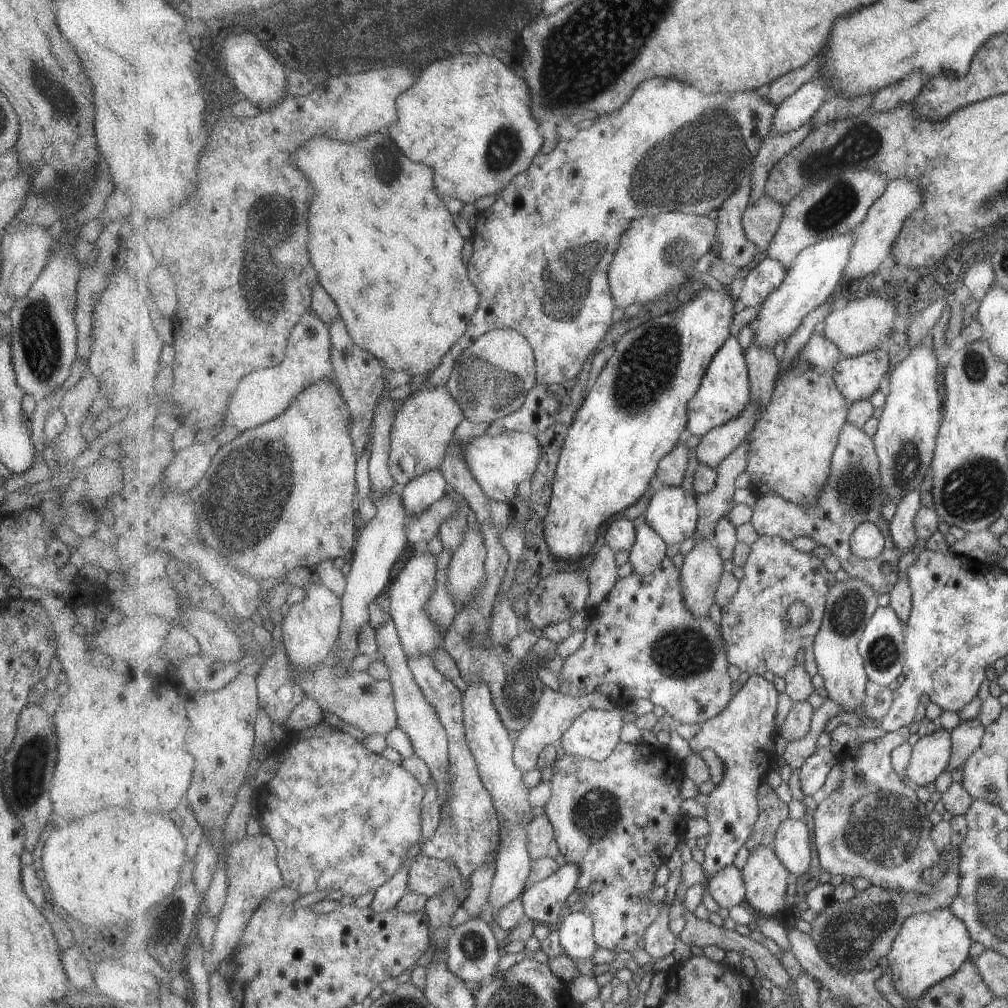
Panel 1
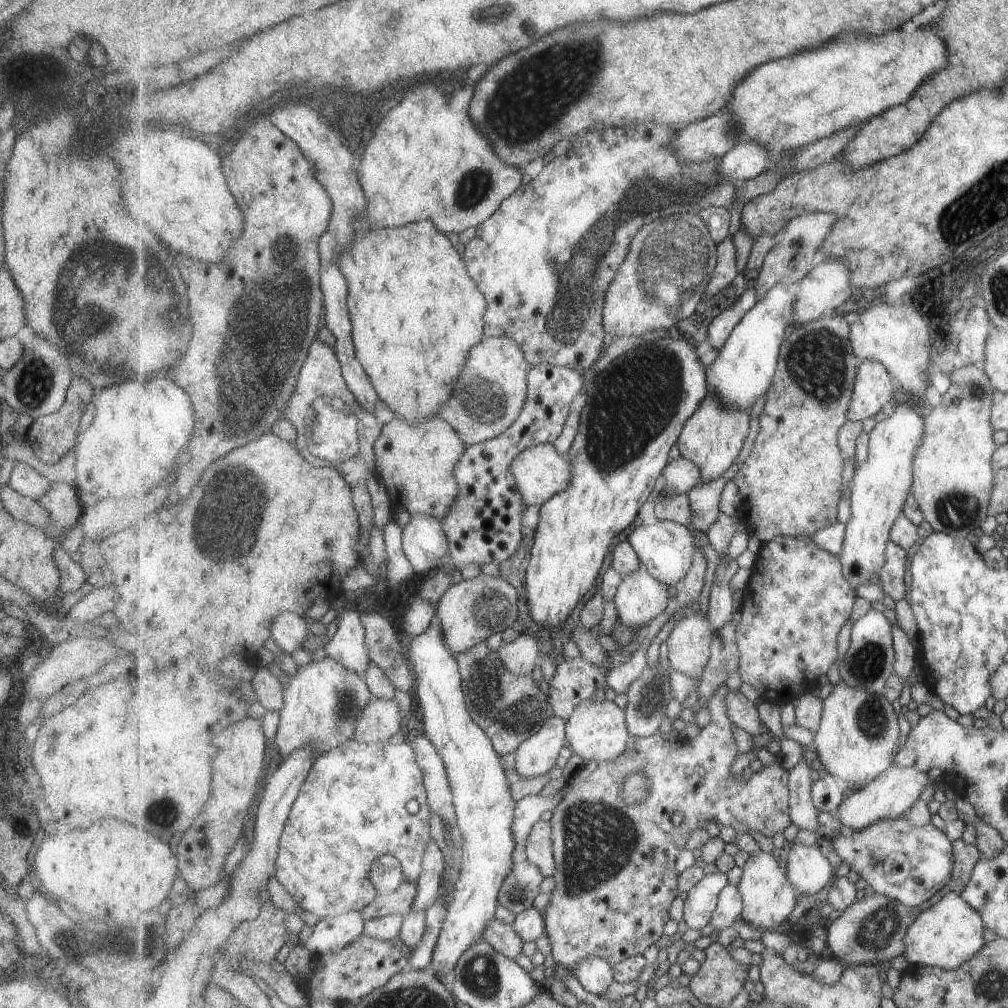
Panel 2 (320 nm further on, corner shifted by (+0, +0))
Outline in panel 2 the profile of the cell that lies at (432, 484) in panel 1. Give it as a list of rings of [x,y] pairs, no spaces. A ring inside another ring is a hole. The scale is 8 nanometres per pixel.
[[[411,513],[404,527],[403,549],[417,573],[445,567],[449,541],[442,521],[429,514]]]

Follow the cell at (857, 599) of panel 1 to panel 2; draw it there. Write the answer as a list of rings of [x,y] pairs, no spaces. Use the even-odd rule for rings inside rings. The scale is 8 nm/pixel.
[[[842,678],[823,692],[824,710],[812,746],[828,773],[837,776],[855,791],[867,788],[879,774],[893,766],[899,740],[899,718],[893,704],[882,693],[851,686]]]

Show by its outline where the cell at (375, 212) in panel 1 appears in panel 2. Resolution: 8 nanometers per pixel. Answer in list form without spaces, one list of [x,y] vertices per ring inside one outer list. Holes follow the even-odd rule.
[[[359,214],[359,216],[353,218],[351,226],[355,228],[355,242],[351,242],[352,246],[342,253],[340,267],[349,284],[348,308],[353,326],[356,356],[363,364],[363,369],[367,372],[367,375],[371,378],[380,399],[388,405],[388,408],[394,413],[394,417],[401,418],[401,420],[417,426],[417,422],[421,422],[429,416],[437,416],[439,410],[443,408],[443,404],[447,404],[451,400],[455,389],[454,383],[457,382],[459,374],[463,372],[471,350],[485,338],[484,317],[488,310],[488,301],[478,288],[478,284],[470,276],[466,261],[457,252],[458,248],[451,242],[449,235],[441,232],[435,226],[433,220],[411,222],[401,226],[371,228],[365,215]]]

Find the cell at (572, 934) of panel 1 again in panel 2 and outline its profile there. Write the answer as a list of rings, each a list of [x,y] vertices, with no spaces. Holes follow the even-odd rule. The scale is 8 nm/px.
[[[596,955],[577,962],[574,974],[588,992],[597,995],[609,992],[609,986],[616,982],[612,965]]]

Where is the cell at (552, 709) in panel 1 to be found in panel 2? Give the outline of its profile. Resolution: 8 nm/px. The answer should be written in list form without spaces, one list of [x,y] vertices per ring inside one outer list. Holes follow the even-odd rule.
[[[552,715],[538,734],[531,736],[518,750],[515,750],[516,772],[521,777],[530,778],[549,774],[556,767],[559,752],[566,743],[566,721]]]

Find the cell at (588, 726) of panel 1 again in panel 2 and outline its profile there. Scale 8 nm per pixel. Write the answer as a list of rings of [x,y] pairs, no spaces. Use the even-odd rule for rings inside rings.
[[[592,698],[581,702],[581,704],[575,708],[571,718],[566,721],[566,741],[569,743],[569,748],[573,753],[579,755],[584,762],[609,762],[618,758],[627,750],[627,744],[630,742],[630,737],[633,733],[628,726],[626,710],[619,708],[615,702],[606,699],[599,702],[599,700]]]

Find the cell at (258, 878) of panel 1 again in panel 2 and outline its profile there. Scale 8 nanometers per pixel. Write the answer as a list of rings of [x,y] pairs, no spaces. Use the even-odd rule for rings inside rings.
[[[248,717],[225,728],[225,730],[217,734],[213,746],[217,748],[217,756],[213,760],[215,766],[213,766],[213,772],[211,772],[213,775],[211,798],[203,806],[203,812],[195,818],[193,825],[185,832],[185,835],[174,841],[179,862],[179,875],[190,889],[197,891],[205,891],[212,888],[225,878],[227,856],[231,854],[233,846],[237,844],[239,837],[243,833],[245,818],[249,814],[249,808],[255,797],[255,792],[257,792],[259,778],[263,774],[263,766],[265,766],[266,747],[262,720]]]

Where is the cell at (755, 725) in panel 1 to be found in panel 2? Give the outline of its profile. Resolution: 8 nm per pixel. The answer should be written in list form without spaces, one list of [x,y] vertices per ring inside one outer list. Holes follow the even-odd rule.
[[[715,872],[704,874],[690,889],[685,900],[683,916],[689,929],[700,931],[711,923],[718,906],[719,894],[722,894],[727,884],[728,874]]]

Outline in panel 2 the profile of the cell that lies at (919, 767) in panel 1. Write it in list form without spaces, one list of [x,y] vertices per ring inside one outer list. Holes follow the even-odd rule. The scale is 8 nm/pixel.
[[[915,766],[911,767],[892,767],[879,774],[867,788],[856,791],[840,805],[835,813],[841,824],[853,828],[853,830],[863,830],[869,828],[871,824],[885,820],[885,818],[899,818],[907,813],[915,802],[919,802],[921,794],[931,785],[932,778],[927,772],[921,772]]]

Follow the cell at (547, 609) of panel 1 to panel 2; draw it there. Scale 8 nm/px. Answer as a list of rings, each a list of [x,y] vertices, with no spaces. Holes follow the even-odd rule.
[[[523,634],[516,642],[500,646],[499,656],[513,674],[533,674],[542,656],[539,638]]]

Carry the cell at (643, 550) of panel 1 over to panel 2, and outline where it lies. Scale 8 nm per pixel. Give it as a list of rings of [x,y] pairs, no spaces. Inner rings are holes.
[[[644,563],[624,577],[614,599],[618,618],[627,626],[648,627],[669,606],[669,586],[659,582]]]

